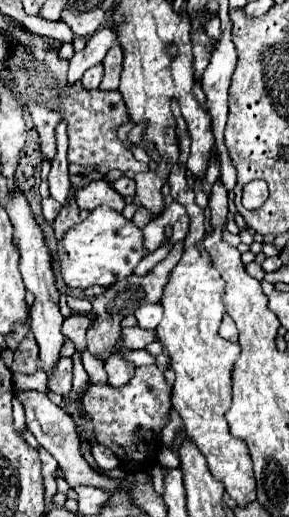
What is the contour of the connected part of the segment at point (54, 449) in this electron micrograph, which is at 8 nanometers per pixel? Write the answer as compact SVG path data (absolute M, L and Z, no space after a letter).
M20 391L18 397L20 397L24 411L26 411L26 427L34 433L36 441L58 461L70 487L92 485L92 487L106 489L110 493L116 491L118 479L108 479L104 475L94 473L94 467L84 459L84 455L80 455L80 439L78 439L78 431L76 431L76 423L72 421L72 417L62 407L52 403L48 399L48 395L40 393L40 391Z

